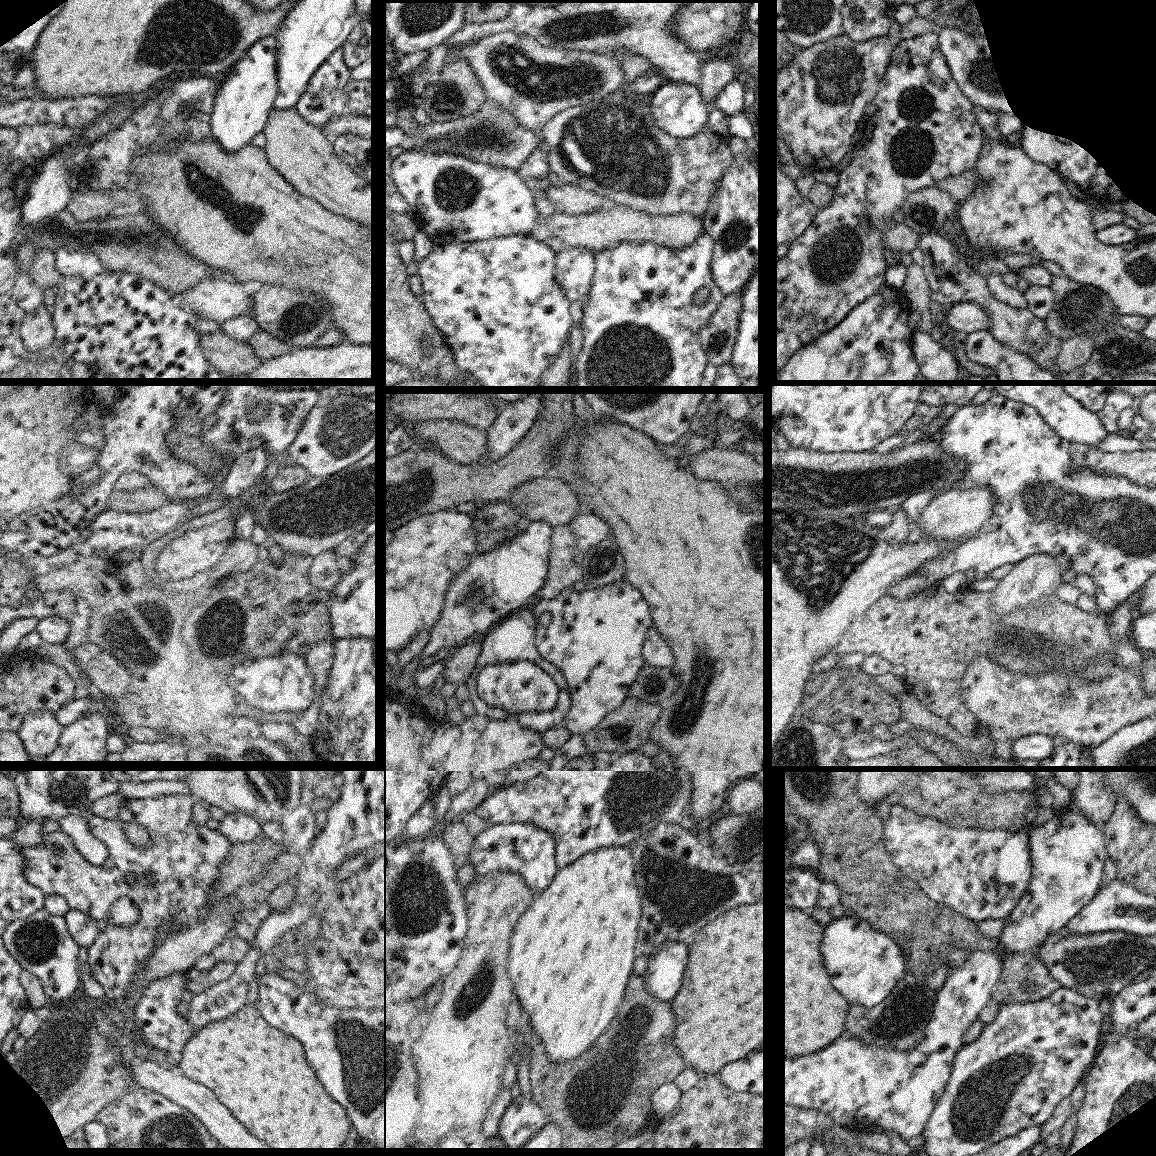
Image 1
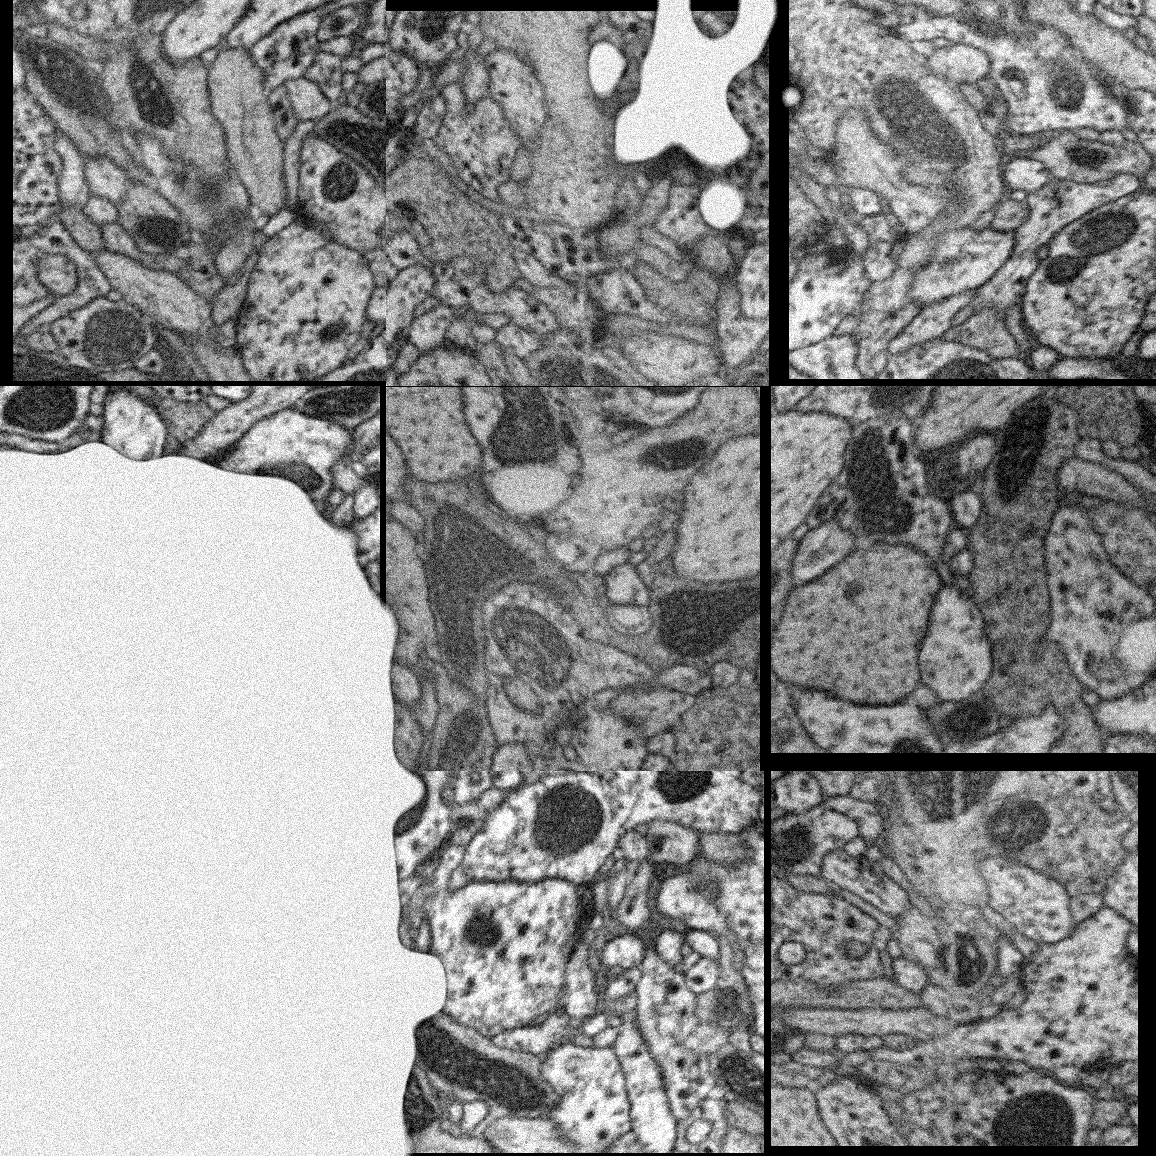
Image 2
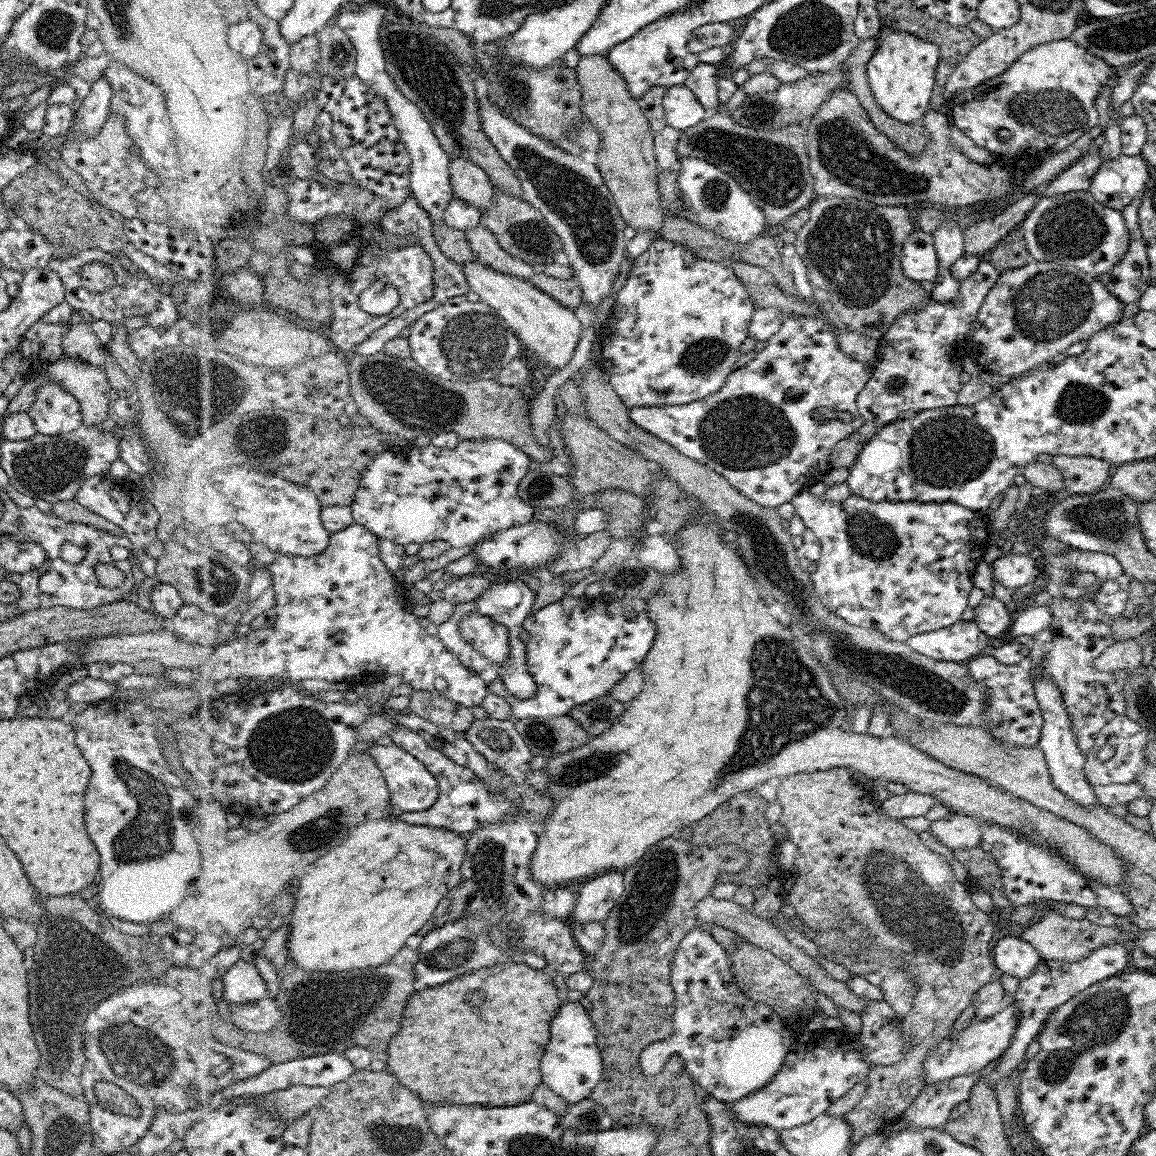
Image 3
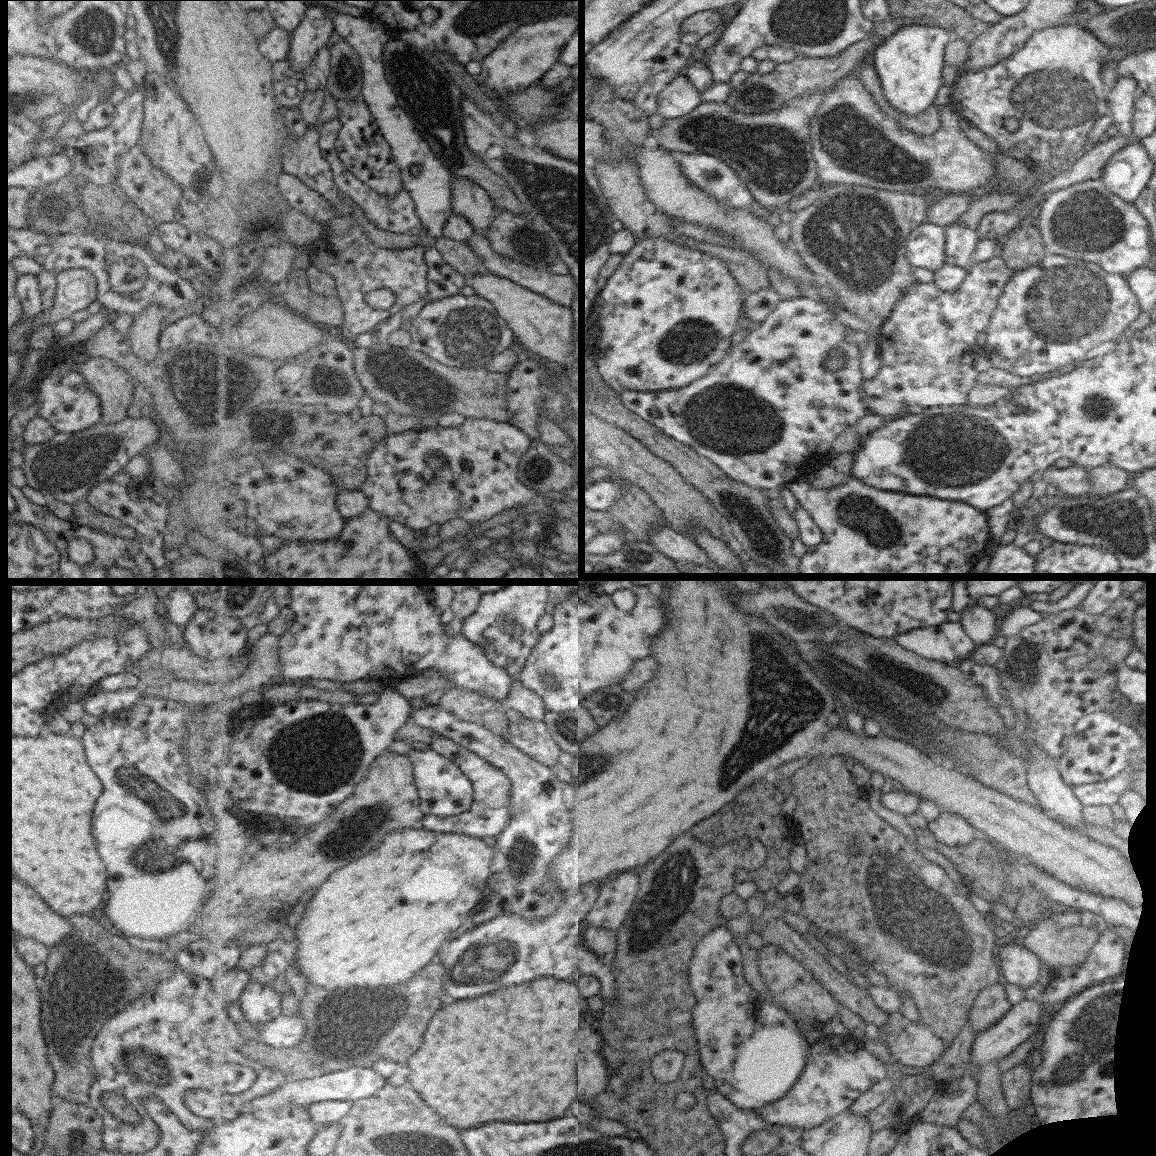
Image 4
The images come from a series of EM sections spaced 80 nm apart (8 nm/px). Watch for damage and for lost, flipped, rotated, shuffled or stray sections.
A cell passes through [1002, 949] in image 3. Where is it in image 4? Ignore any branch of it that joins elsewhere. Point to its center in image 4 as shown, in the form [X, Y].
[1019, 966]

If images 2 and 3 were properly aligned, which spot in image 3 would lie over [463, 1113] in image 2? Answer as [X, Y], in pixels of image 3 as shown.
[871, 710]

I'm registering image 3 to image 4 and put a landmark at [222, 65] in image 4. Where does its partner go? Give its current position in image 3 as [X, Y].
[191, 59]

